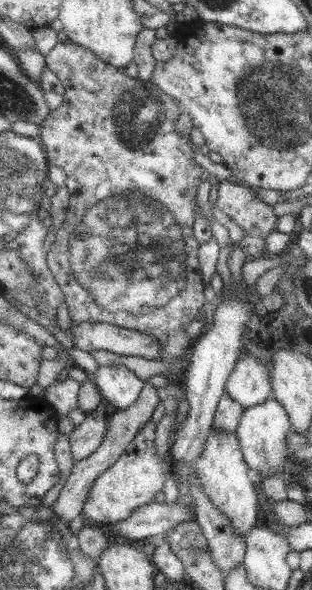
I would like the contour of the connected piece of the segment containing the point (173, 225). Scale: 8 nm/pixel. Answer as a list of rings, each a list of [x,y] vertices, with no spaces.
[[[57,41],[54,47],[44,55],[44,64],[56,74],[64,88],[62,103],[45,117],[38,125],[36,138],[42,146],[47,166],[57,166],[65,174],[64,186],[70,199],[66,208],[66,218],[61,227],[56,230],[53,244],[47,253],[47,266],[55,277],[56,284],[60,286],[64,294],[64,302],[67,305],[68,316],[75,323],[96,322],[110,325],[124,326],[129,330],[135,330],[141,334],[152,336],[160,344],[157,360],[163,364],[175,363],[181,360],[183,355],[190,353],[190,347],[195,340],[187,336],[187,325],[197,316],[197,310],[204,304],[204,286],[199,274],[200,266],[197,266],[197,242],[192,236],[192,225],[195,220],[195,191],[201,184],[201,168],[193,160],[193,152],[197,149],[191,146],[187,139],[181,138],[175,130],[175,118],[181,110],[178,102],[168,97],[159,90],[156,84],[150,80],[131,78],[125,74],[125,68],[117,68],[101,60],[88,48],[72,43],[71,41]]]

